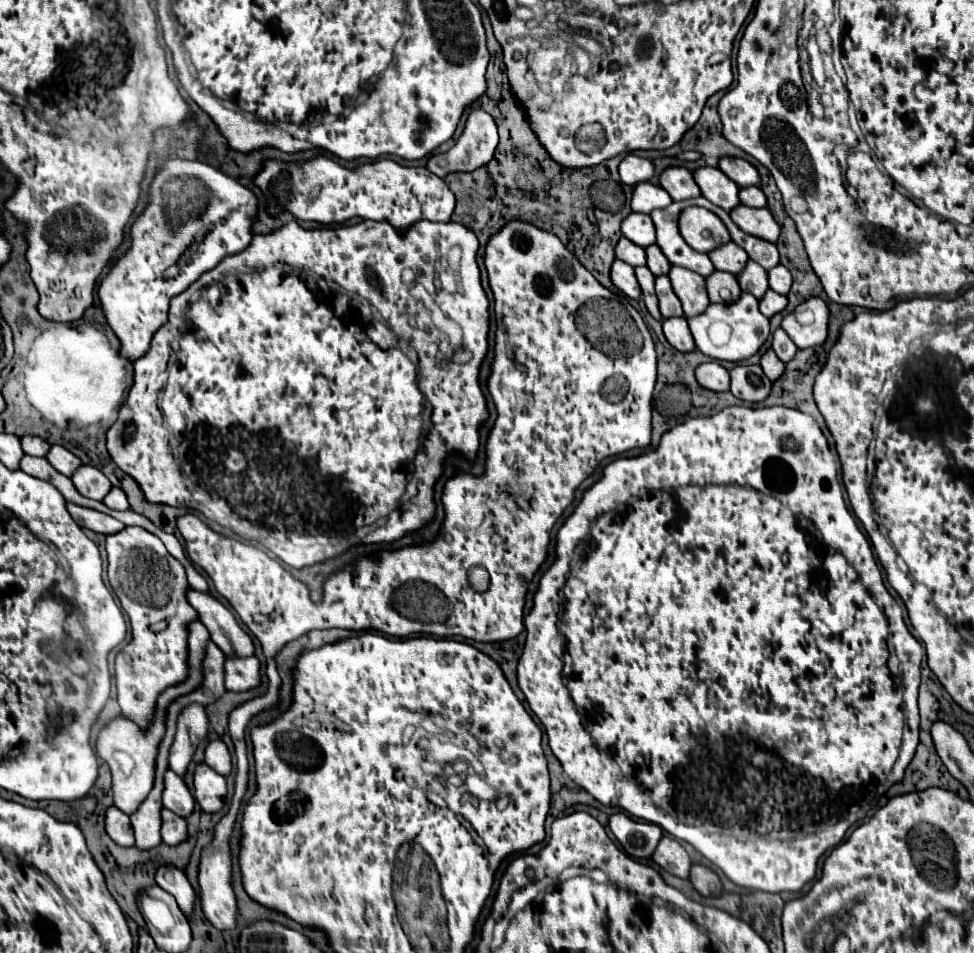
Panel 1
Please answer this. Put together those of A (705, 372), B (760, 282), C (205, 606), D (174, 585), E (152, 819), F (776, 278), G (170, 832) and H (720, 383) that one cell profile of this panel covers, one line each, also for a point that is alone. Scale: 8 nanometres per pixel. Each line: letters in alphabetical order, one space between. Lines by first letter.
A H
B
C
D
E
F
G

